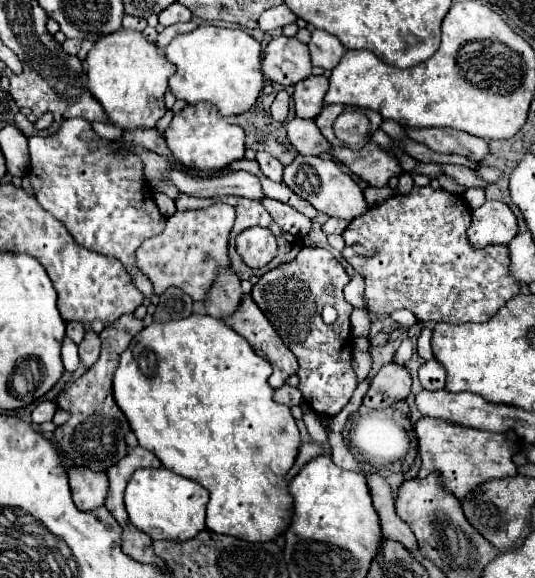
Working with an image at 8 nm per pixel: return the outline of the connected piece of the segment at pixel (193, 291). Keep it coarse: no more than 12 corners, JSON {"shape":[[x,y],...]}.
{"shape":[[235,209],[177,211],[137,249],[155,293],[183,289],[203,301]]}

